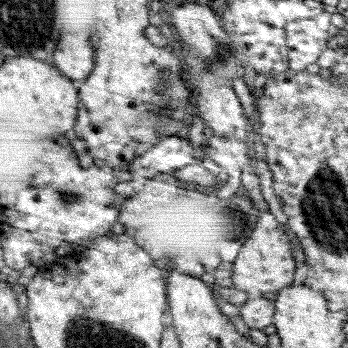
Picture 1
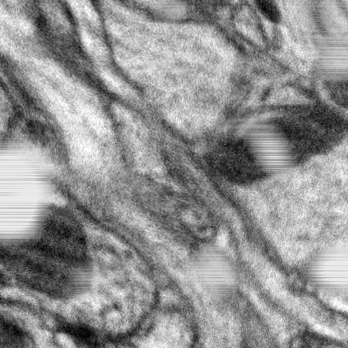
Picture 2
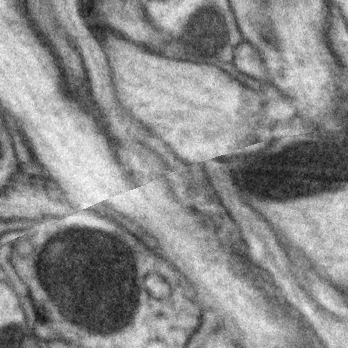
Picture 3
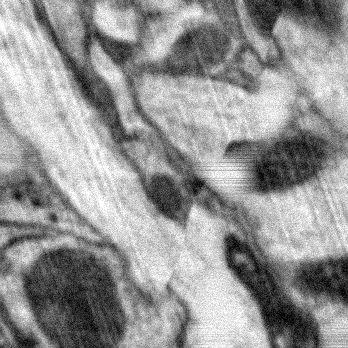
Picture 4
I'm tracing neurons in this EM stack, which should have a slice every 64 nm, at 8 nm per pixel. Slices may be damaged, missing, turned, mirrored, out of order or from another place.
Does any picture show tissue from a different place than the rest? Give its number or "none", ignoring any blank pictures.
1

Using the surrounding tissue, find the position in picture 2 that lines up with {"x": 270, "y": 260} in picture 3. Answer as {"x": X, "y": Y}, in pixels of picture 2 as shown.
{"x": 233, "y": 247}

